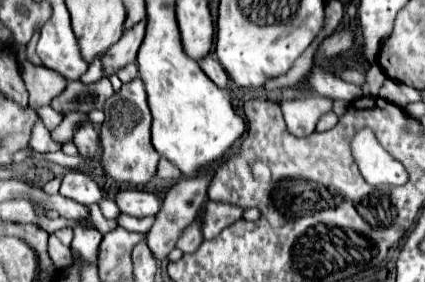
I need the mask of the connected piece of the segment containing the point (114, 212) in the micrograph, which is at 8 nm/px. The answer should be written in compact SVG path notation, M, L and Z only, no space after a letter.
M104 197L104 199L98 202L98 205L105 218L117 219L118 215L120 214L120 210L116 203L109 197Z

